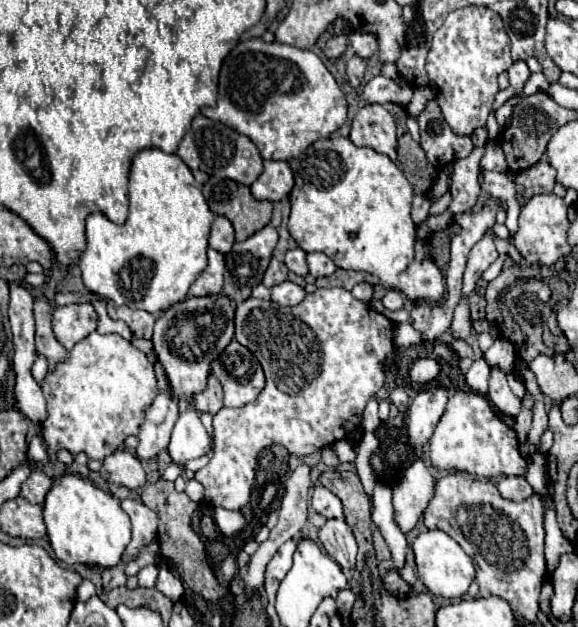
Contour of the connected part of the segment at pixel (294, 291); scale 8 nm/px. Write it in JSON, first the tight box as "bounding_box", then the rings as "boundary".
{"bounding_box":[271,281,305,307],"boundary":[[[285,281],[285,283],[277,285],[277,287],[273,287],[271,293],[273,293],[273,295],[271,295],[271,301],[277,303],[277,305],[283,305],[283,307],[297,305],[297,303],[301,303],[303,297],[305,297],[305,291],[303,291],[299,285],[291,283],[291,281]]]}

